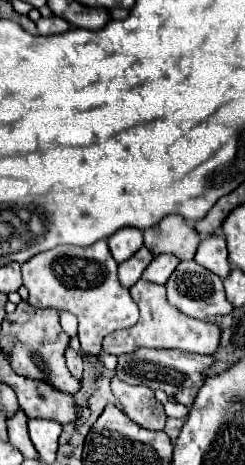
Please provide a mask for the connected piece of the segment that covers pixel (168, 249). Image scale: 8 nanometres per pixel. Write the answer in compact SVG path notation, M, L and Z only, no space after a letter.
M167 215L151 229L145 229L143 235L145 235L145 247L153 255L169 253L179 259L193 259L199 245L199 235L195 227L189 225L179 215Z

